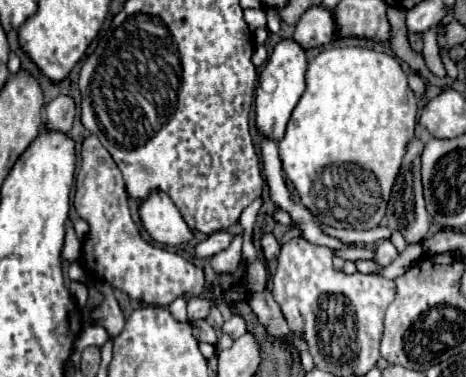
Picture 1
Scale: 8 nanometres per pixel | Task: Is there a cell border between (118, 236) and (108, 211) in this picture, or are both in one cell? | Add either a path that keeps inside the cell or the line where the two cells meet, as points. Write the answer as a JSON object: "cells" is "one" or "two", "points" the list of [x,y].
{"cells":"one","points":[[118,214]]}

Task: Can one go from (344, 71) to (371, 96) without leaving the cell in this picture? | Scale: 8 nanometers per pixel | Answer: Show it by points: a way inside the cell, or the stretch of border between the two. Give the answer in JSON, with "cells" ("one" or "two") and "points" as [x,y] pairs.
{"cells":"one","points":[[365,75]]}

